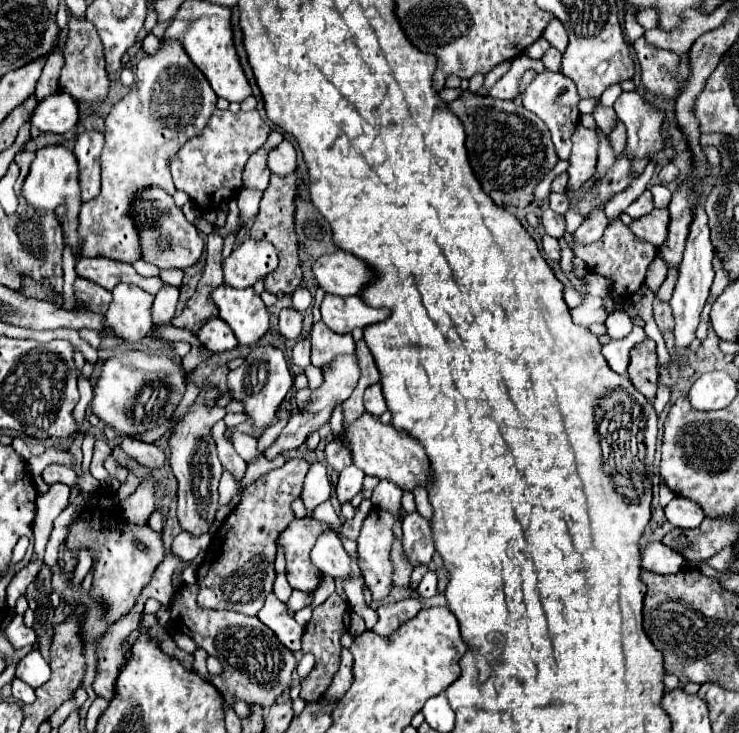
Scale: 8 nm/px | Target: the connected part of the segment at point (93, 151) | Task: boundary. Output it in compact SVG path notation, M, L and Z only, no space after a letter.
M83 131L75 141L75 155L81 171L81 199L89 201L101 191L101 149L103 133L101 131Z

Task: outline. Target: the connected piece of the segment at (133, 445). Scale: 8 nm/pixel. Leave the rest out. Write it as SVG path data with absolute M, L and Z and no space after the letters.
M123 437L119 447L131 459L135 459L139 465L143 465L147 469L159 469L165 463L165 453L157 445L153 445L153 443L143 443L143 441L135 441L135 439Z

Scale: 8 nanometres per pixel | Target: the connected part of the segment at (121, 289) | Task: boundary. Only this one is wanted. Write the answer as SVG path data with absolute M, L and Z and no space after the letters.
M121 283L113 289L113 301L105 313L105 327L117 339L137 343L149 333L149 329L153 329L151 305L153 295L135 285Z

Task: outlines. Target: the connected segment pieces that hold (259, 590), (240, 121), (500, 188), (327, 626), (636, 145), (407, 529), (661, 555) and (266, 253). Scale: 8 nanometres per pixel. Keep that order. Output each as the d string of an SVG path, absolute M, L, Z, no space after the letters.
M287 459L283 467L261 475L243 491L241 505L227 515L219 531L213 535L209 553L197 567L197 603L201 607L219 611L227 609L243 615L255 615L261 609L265 597L273 591L275 541L293 521L291 503L301 495L307 471L309 463L305 459Z
M215 109L201 135L191 137L171 159L169 169L173 183L179 191L185 191L195 207L205 213L217 209L223 201L235 197L243 187L243 169L251 153L255 153L269 137L271 129L257 111L221 111Z
M463 93L447 107L465 125L469 165L477 181L481 183L481 189L499 207L515 205L519 209L525 209L533 201L535 183L539 183L557 163L547 125L537 115L521 107L521 95L509 101L499 101L493 97Z
M333 593L323 605L319 605L317 609L313 609L311 621L305 625L305 635L303 635L303 653L313 653L315 655L315 669L301 681L301 697L305 701L315 701L319 699L327 687L331 685L337 669L339 669L339 661L341 661L341 635L349 629L349 603L339 597L337 593Z
M621 93L619 99L613 105L615 115L625 123L627 127L627 159L631 161L631 177L639 177L647 163L665 147L665 137L663 137L663 119L665 111L659 109L657 105L649 103L647 99L639 99L639 93Z
M409 513L403 519L403 553L413 567L427 565L433 557L433 533L429 523L419 513Z
M651 541L651 543L643 549L641 565L643 565L647 571L667 575L667 573L677 573L677 571L681 571L683 565L685 565L685 559L683 559L675 549L667 547L665 543L661 543L661 541Z
M245 239L223 261L225 283L237 289L253 287L273 269L277 269L277 251L269 241Z

